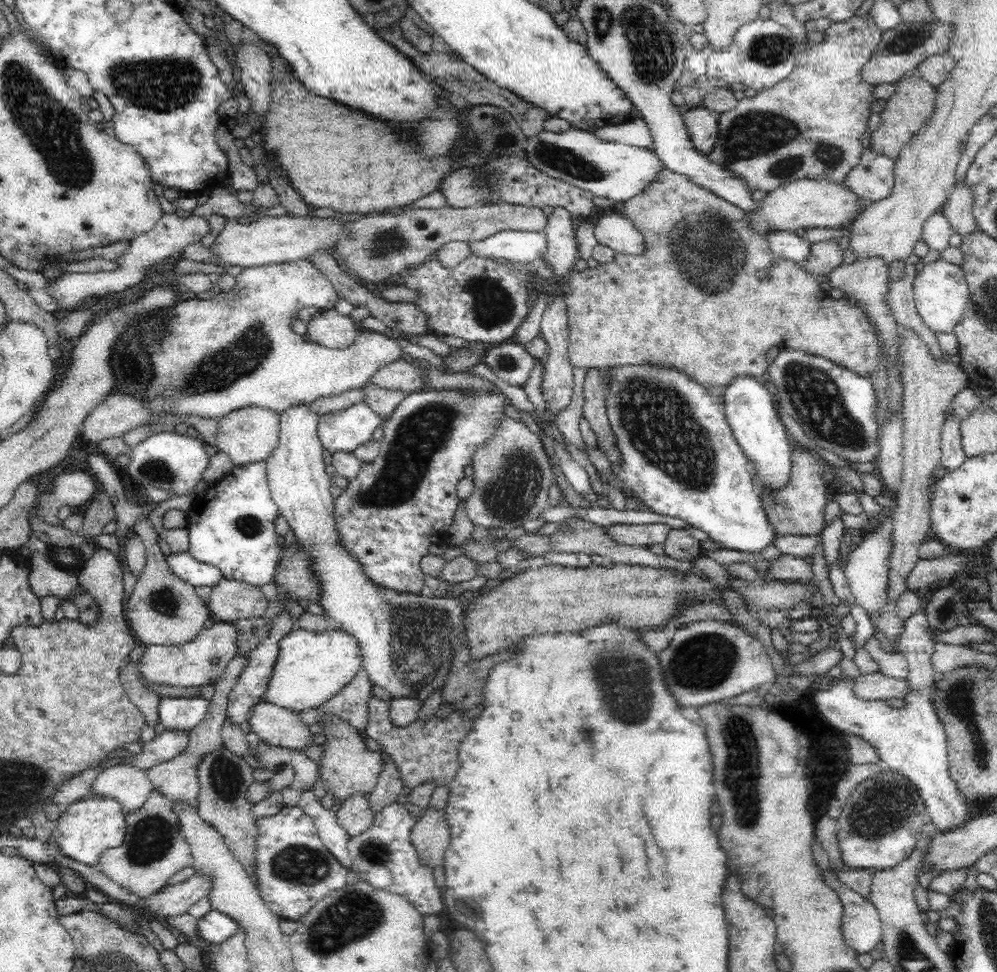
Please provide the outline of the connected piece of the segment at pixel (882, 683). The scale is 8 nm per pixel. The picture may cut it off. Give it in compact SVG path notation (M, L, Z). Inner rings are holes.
M878 673L862 675L855 680L854 685L854 694L866 701L886 701L891 698L905 700L910 690L907 680L898 680Z

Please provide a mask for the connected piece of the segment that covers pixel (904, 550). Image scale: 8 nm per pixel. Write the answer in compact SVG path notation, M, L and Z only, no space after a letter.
M909 328L899 330L902 334L901 355L904 363L903 382L903 475L897 492L897 505L893 512L893 528L891 535L890 574L887 583L888 606L873 622L875 628L885 634L888 640L894 640L896 634L902 634L904 621L898 618L894 608L897 599L905 593L906 576L918 562L918 551L931 536L930 509L931 499L928 486L931 475L939 468L941 461L941 430L945 423L946 406L950 405L954 395L960 390L969 388L970 379L960 365L954 365L947 358L935 359L929 347L922 342Z

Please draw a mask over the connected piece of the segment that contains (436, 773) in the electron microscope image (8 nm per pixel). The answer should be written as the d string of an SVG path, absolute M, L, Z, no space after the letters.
M373 687L370 688L368 698L368 718L364 732L366 736L376 740L379 751L386 753L394 767L400 771L402 780L409 790L424 783L434 783L438 787L449 786L454 780L461 765L459 759L459 746L464 737L470 732L474 724L472 717L466 717L464 710L453 710L444 718L416 718L408 726L396 726L392 724L389 715L389 701L378 699L374 696Z

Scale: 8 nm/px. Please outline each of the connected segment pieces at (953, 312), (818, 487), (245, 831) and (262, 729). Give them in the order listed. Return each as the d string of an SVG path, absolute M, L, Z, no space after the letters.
M937 259L924 265L913 281L914 302L920 318L935 334L953 333L969 300L968 283L960 265Z
M790 444L792 450L792 465L790 466L790 478L785 486L778 490L766 488L756 489L761 498L762 509L766 511L766 517L774 526L777 535L812 536L818 535L824 524L824 508L830 500L829 487L824 486L822 471L818 461L810 452Z
M222 746L203 756L196 769L200 783L198 817L222 835L226 846L232 851L237 861L245 867L246 873L258 888L255 880L255 823L258 818L252 811L254 804L247 799L248 789L255 781L252 777L254 769L242 757L223 750Z
M255 703L248 718L251 731L272 747L305 751L314 745L317 735L310 730L310 724L306 724L297 713L274 703Z

